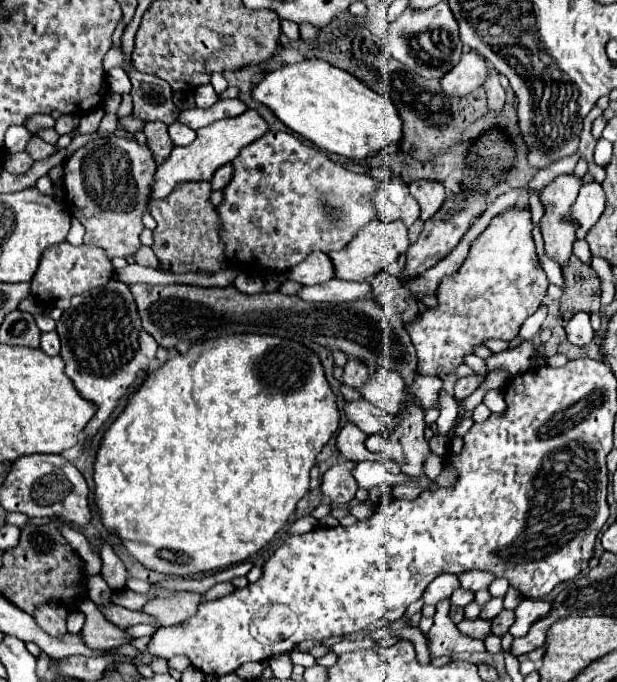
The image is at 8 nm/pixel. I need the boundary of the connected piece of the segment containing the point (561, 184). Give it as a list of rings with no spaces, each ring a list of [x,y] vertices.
[[[564,174],[564,176],[558,176],[544,190],[540,190],[540,200],[546,208],[546,214],[542,218],[546,256],[558,262],[560,268],[568,266],[572,256],[572,244],[576,240],[576,234],[574,234],[576,230],[570,226],[570,220],[572,220],[570,206],[574,204],[580,186],[582,186],[582,180],[578,176]]]

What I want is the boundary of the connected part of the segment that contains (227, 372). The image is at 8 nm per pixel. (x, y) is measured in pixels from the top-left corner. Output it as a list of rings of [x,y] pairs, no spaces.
[[[222,334],[210,340],[196,342],[188,348],[186,354],[176,354],[160,364],[154,372],[150,372],[136,388],[136,392],[128,398],[122,414],[104,432],[94,464],[96,506],[100,510],[102,524],[108,528],[108,532],[114,532],[122,538],[130,556],[156,572],[190,576],[240,564],[262,550],[288,522],[290,514],[296,510],[298,500],[302,500],[310,488],[310,470],[316,464],[316,456],[338,430],[338,426],[340,410],[336,404],[336,394],[326,380],[318,354],[312,348],[296,340],[270,334]]]

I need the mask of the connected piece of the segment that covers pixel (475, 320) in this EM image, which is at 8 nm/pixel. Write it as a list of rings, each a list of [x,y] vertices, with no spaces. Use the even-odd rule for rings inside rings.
[[[512,206],[492,218],[490,226],[472,242],[470,252],[452,278],[444,278],[438,288],[438,308],[428,308],[414,324],[406,324],[418,350],[420,374],[448,374],[464,362],[472,346],[486,338],[512,340],[522,322],[532,316],[548,288],[548,278],[536,268],[536,248],[532,238],[530,208]]]

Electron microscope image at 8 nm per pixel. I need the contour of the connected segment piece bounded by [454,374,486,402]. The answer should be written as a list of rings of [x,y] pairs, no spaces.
[[[472,374],[472,376],[466,376],[466,378],[460,378],[456,382],[456,394],[454,398],[460,402],[462,398],[470,396],[476,388],[480,388],[480,384],[486,380],[486,374]]]

